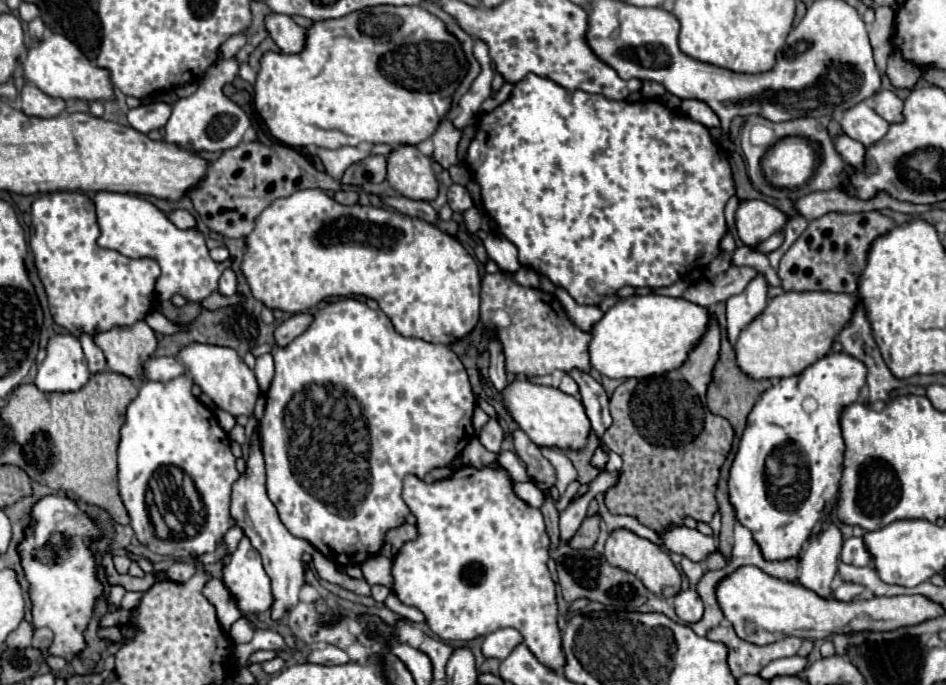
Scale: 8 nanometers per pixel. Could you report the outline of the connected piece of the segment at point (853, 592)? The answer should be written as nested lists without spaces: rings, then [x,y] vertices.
[[[840,584],[836,590],[834,590],[834,600],[840,600],[840,602],[850,602],[854,600],[854,596],[862,594],[864,588],[858,586],[858,584]]]

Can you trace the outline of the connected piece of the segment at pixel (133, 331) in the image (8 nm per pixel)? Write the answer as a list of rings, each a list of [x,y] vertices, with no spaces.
[[[138,320],[134,326],[114,326],[106,332],[94,332],[92,340],[100,346],[112,372],[132,380],[142,380],[142,364],[156,350],[154,330]]]

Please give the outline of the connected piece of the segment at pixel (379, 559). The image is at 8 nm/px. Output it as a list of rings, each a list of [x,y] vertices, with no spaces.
[[[374,556],[362,562],[360,566],[364,580],[374,586],[374,584],[384,584],[392,588],[392,574],[390,574],[390,558],[386,556]]]

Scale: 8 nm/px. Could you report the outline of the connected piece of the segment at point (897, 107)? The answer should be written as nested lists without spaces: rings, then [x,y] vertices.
[[[880,90],[872,96],[874,110],[878,116],[882,116],[888,122],[900,122],[902,120],[902,100],[890,92],[890,90]]]

